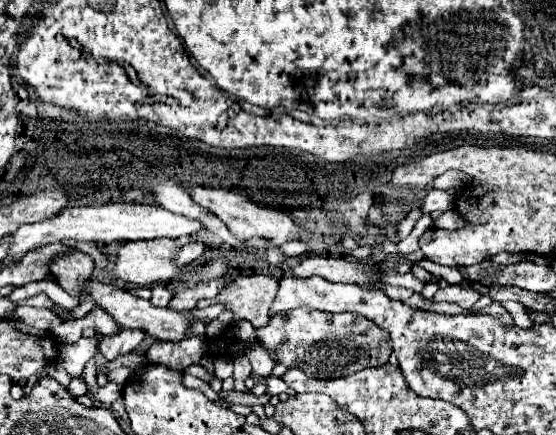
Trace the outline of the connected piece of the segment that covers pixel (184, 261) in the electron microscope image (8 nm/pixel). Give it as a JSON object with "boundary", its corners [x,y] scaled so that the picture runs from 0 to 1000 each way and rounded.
{"boundary":[[[336,563],[333,572],[326,572],[326,582],[322,582],[322,595],[318,595],[318,609],[326,614],[326,609],[340,609],[340,605],[347,605],[354,591],[362,591],[365,586],[365,577],[369,577],[369,568],[365,563]]]}

